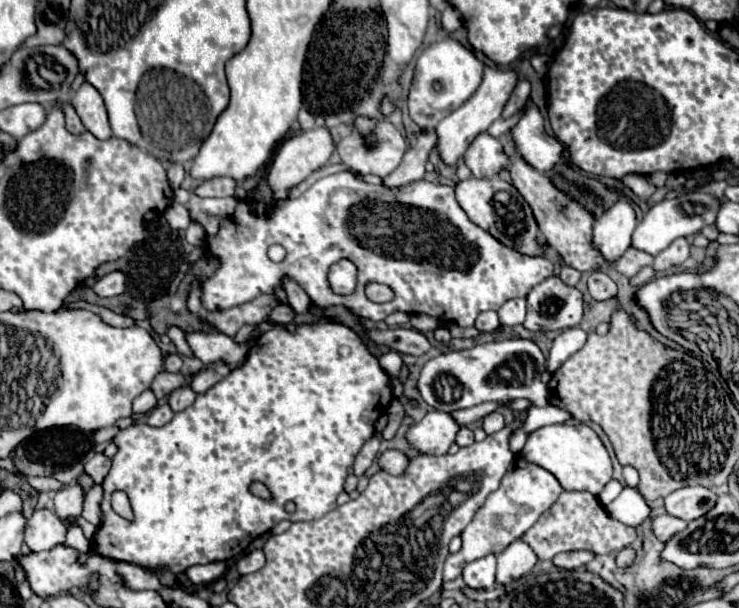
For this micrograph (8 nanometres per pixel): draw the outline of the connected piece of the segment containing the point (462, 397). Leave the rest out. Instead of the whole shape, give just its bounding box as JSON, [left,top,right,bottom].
[418,340,548,412]

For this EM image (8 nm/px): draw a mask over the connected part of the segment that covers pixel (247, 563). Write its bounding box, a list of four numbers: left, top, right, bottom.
[238,550,266,574]

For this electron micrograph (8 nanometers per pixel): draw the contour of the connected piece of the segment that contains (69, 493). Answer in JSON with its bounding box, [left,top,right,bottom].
[54,484,84,518]

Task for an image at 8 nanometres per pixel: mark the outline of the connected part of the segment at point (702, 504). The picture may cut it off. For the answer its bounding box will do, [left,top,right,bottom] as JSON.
[664,486,716,522]

